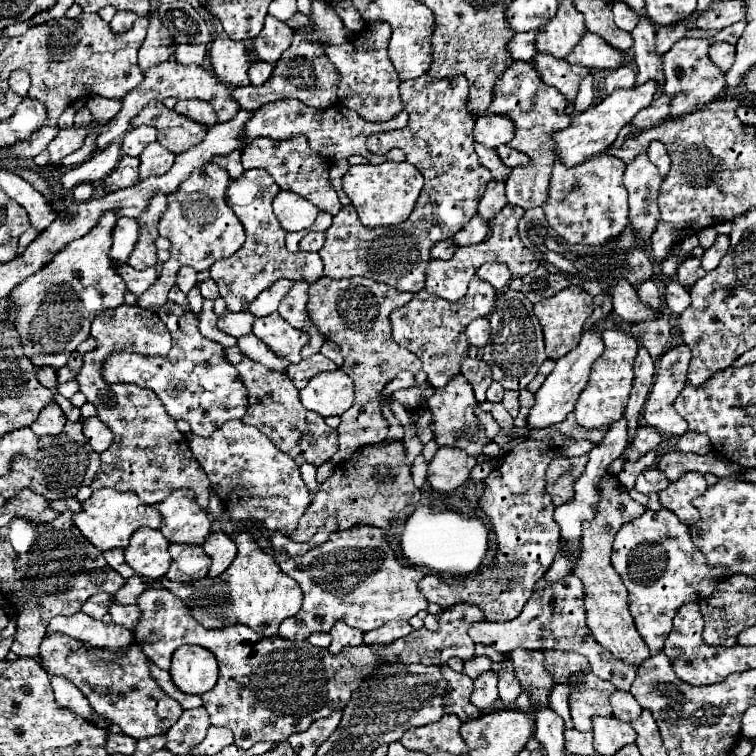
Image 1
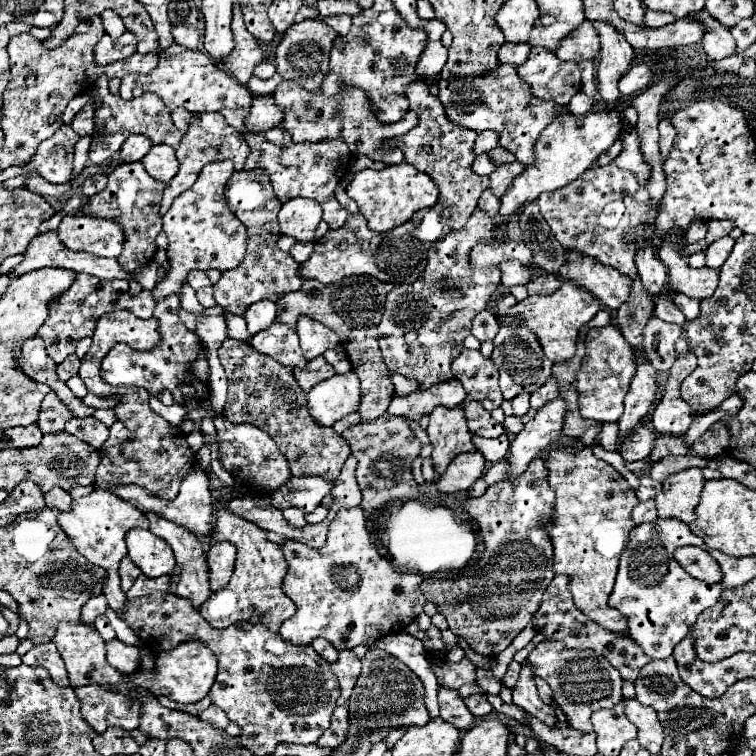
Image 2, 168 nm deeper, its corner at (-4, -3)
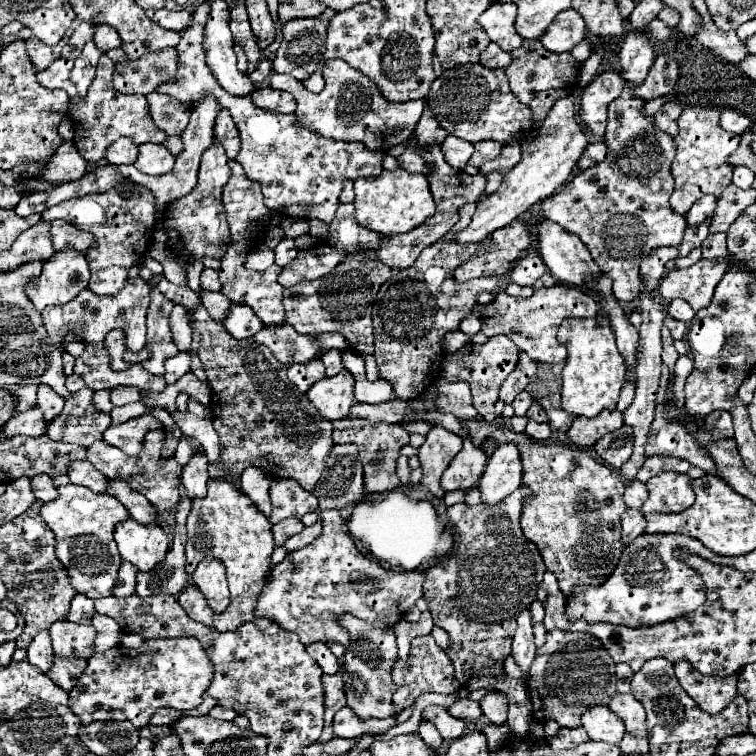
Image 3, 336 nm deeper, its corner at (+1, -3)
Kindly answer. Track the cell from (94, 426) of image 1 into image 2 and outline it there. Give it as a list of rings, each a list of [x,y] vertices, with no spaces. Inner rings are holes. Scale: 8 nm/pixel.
[[[115,421],[111,427],[109,427],[109,439],[105,441],[105,447],[113,447],[113,445],[119,445],[119,443],[125,443],[133,437],[133,433],[125,427],[125,423],[121,421]]]

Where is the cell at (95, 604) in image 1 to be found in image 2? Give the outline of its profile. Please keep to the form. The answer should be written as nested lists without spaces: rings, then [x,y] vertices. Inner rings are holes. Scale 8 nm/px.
[[[97,595],[97,597],[91,597],[83,607],[81,607],[81,621],[83,623],[93,623],[97,615],[105,613],[107,611],[107,601],[103,595]]]

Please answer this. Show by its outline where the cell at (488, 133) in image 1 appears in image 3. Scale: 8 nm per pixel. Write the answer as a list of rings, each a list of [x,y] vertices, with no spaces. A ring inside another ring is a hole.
[[[448,135],[442,143],[442,151],[446,155],[446,161],[450,161],[450,165],[454,169],[464,169],[470,155],[474,153],[474,145],[468,143],[468,141],[462,141],[460,137]]]

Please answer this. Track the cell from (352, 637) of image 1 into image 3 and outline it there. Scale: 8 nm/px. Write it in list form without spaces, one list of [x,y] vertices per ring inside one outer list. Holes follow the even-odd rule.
[[[340,665],[340,671],[336,675],[324,675],[324,689],[326,689],[326,713],[324,713],[324,731],[320,741],[328,741],[334,737],[332,733],[332,717],[338,709],[346,705],[346,693],[344,693],[344,681],[342,681],[344,665]]]

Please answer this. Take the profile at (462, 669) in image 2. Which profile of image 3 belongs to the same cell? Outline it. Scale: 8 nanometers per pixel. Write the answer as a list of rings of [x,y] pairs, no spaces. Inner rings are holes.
[[[416,637],[412,639],[412,649],[410,649],[410,669],[406,669],[404,663],[396,663],[394,665],[394,671],[392,671],[392,677],[394,677],[394,683],[398,685],[396,693],[394,693],[394,705],[398,709],[398,713],[406,707],[410,707],[416,697],[422,693],[422,691],[436,691],[436,693],[454,693],[460,689],[458,681],[454,681],[454,667],[450,665],[450,657],[446,655],[446,651],[442,651],[434,637]]]

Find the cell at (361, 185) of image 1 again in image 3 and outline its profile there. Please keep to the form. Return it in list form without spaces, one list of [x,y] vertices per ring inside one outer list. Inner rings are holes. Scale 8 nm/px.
[[[400,167],[394,171],[382,171],[378,177],[356,179],[354,191],[356,191],[356,199],[354,199],[356,219],[360,221],[362,227],[382,235],[406,233],[418,227],[426,217],[434,215],[436,209],[428,187],[428,179],[424,175],[412,175]]]

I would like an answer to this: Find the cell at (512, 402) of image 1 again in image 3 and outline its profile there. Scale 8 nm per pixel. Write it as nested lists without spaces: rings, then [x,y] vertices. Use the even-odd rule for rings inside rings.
[[[528,391],[518,393],[518,397],[516,397],[514,403],[512,403],[512,407],[514,407],[514,411],[516,411],[518,417],[526,417],[526,411],[528,411],[530,405],[532,405],[532,397],[530,397]]]

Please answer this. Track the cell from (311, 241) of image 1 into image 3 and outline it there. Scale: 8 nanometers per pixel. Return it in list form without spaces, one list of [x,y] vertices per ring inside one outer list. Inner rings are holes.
[[[286,237],[276,245],[274,251],[276,251],[276,265],[282,265],[282,267],[290,265],[290,261],[298,255],[298,247],[294,245],[292,239],[286,239]]]

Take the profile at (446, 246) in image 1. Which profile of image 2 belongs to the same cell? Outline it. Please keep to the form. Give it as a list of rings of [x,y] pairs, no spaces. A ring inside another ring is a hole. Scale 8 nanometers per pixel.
[[[475,209],[469,221],[463,229],[451,231],[443,239],[439,239],[431,249],[427,251],[427,269],[423,275],[411,283],[411,285],[395,285],[387,293],[383,319],[377,325],[379,331],[379,347],[383,353],[383,361],[389,371],[401,373],[411,381],[417,381],[419,389],[429,389],[431,385],[437,385],[441,381],[453,379],[451,377],[451,361],[463,351],[463,339],[471,333],[471,321],[477,313],[481,313],[495,293],[497,285],[501,283],[501,269],[499,267],[481,267],[471,269],[469,267],[469,253],[477,243],[493,243],[497,241],[495,225],[487,213],[481,209]]]

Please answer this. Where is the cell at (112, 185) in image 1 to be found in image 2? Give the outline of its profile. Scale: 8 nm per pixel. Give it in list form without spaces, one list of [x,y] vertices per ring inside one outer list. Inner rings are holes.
[[[141,163],[117,165],[107,177],[109,177],[107,187],[89,199],[81,207],[81,213],[91,215],[91,217],[99,217],[99,219],[107,219],[107,221],[115,221],[123,227],[125,243],[123,243],[123,253],[117,257],[117,261],[123,271],[131,273],[131,271],[147,265],[157,251],[155,237],[161,231],[159,205],[161,205],[165,183],[153,181]]]

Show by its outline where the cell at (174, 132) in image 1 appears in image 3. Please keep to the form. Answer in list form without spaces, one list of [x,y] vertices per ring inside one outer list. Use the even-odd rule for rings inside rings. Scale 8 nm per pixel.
[[[108,55],[100,57],[96,77],[94,77],[92,85],[88,87],[88,97],[84,101],[80,97],[70,99],[70,109],[68,109],[72,123],[74,123],[74,145],[76,145],[78,153],[86,161],[92,161],[92,163],[102,161],[110,143],[114,143],[120,137],[130,137],[138,145],[148,143],[148,141],[164,143],[164,139],[166,139],[166,133],[162,133],[162,129],[158,129],[154,125],[154,119],[150,117],[150,109],[146,105],[144,95],[136,95],[136,93],[124,95],[112,87],[110,63],[112,61],[108,59]]]

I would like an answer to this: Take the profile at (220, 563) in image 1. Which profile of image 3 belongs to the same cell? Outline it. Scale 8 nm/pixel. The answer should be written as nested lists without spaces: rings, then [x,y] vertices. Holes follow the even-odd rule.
[[[206,557],[198,563],[196,571],[192,573],[194,585],[204,593],[208,605],[212,611],[224,611],[230,601],[228,593],[228,583],[226,583],[226,569],[222,561],[214,557]]]

